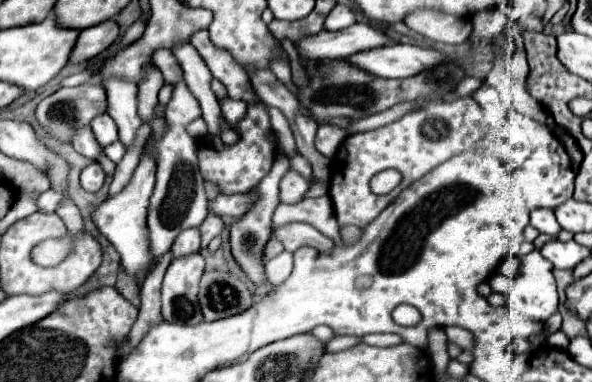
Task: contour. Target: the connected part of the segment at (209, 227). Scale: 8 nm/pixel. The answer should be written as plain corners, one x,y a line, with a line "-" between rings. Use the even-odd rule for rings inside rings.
208,214
204,224
200,224
200,232
202,232
202,248
206,248
210,244
212,238
220,236
224,232
226,224
220,216
214,216
214,214

